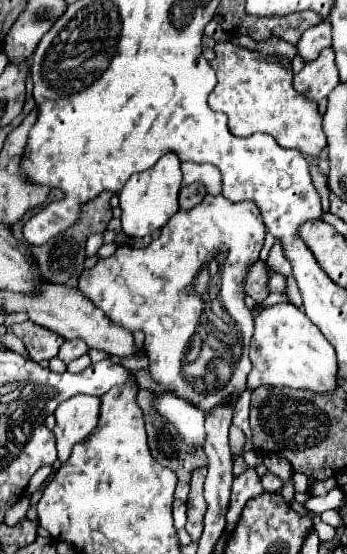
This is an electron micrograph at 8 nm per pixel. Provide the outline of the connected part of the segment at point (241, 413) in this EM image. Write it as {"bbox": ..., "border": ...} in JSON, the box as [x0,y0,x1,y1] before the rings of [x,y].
{"bbox":[232,389,253,460],"border":[[[245,389],[241,393],[235,406],[235,413],[233,415],[232,423],[241,428],[241,430],[246,436],[246,443],[243,452],[233,456],[233,460],[238,458],[239,456],[242,456],[243,453],[253,449],[252,432],[249,423],[251,396],[252,396],[252,390]]]}

